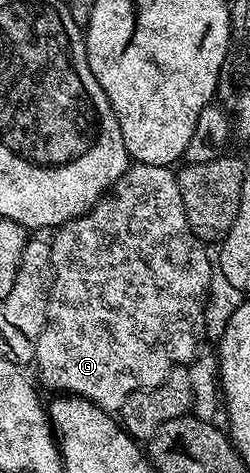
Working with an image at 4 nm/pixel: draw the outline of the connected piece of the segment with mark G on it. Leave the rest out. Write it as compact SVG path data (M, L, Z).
M133 163L128 167L122 175L113 182L112 187L93 204L89 210L85 211L75 219L69 219L65 223L62 223L60 227L56 228L52 232L51 242L49 244L51 249L51 261L55 265L53 268L53 288L49 294L49 308L47 309L47 321L45 322L45 328L43 333L39 333L39 341L37 342L37 357L35 360L35 368L41 374L41 379L50 387L51 390L57 391L53 393L68 393L70 396L78 399L86 399L87 401L94 403L96 407L101 407L105 411L110 413L120 412L123 401L127 401L127 397L131 397L131 393L136 391L147 391L150 387L158 387L159 384L165 382L169 378L169 374L172 373L175 367L182 365L189 365L189 362L193 359L193 354L197 351L197 331L199 335L199 324L203 319L203 300L207 295L207 288L211 279L211 273L215 269L214 264L209 264L209 255L207 252L206 244L202 243L199 237L195 237L195 233L191 233L191 225L187 221L185 216L185 210L183 209L183 197L179 193L179 181L177 180L177 171L173 167L160 167L159 165L147 165L146 163Z

